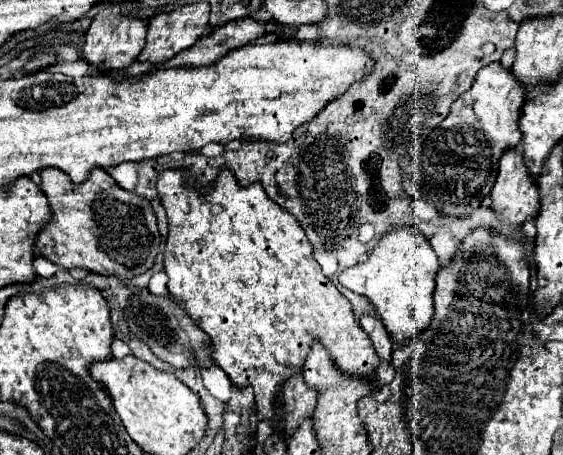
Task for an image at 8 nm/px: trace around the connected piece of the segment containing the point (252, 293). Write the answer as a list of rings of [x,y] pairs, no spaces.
[[[174,168],[174,170],[162,170],[156,176],[156,190],[160,196],[160,202],[166,210],[166,218],[168,218],[168,240],[166,240],[166,250],[164,250],[164,270],[168,274],[168,292],[182,302],[182,308],[186,310],[186,314],[204,330],[204,334],[208,336],[212,348],[214,348],[214,362],[230,376],[232,384],[236,386],[246,386],[250,384],[254,388],[254,398],[256,398],[256,410],[258,410],[258,418],[272,418],[274,414],[274,400],[276,394],[280,390],[280,384],[290,378],[292,374],[302,372],[308,348],[312,344],[312,340],[320,340],[332,354],[336,366],[348,374],[354,376],[370,376],[374,372],[374,368],[378,366],[378,356],[374,352],[372,340],[370,336],[364,332],[364,328],[360,324],[356,324],[354,312],[350,302],[340,294],[340,290],[332,284],[330,278],[326,278],[318,266],[318,262],[312,258],[312,246],[308,242],[308,238],[304,236],[304,228],[300,228],[300,222],[296,220],[296,216],[292,216],[290,212],[286,212],[284,208],[280,208],[280,204],[276,204],[274,200],[268,198],[268,194],[264,192],[262,184],[250,184],[250,186],[240,186],[236,184],[236,176],[232,176],[232,172],[228,172],[228,168],[222,168],[216,182],[212,186],[200,186],[200,190],[190,182],[190,172],[188,168]]]

